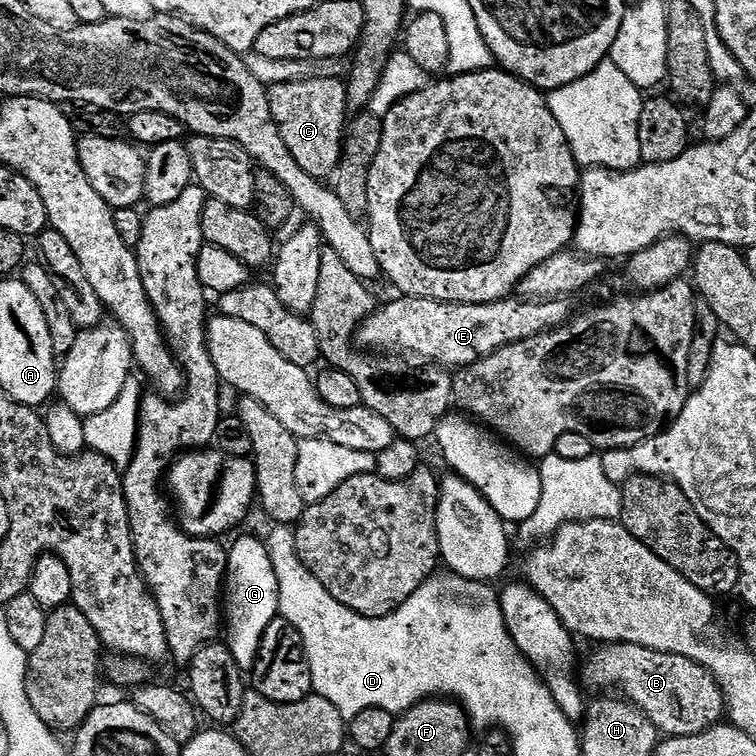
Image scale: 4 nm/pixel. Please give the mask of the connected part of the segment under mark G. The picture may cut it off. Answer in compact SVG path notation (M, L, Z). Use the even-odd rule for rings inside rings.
M251 534L243 535L229 547L222 606L226 643L241 671L248 672L256 661L262 634L279 615L279 590L267 543Z

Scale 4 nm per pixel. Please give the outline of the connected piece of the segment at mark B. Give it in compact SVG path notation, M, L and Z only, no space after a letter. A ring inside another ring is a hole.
M601 643L588 656L584 664L584 678L582 680L592 688L617 688L619 695L644 712L644 717L657 728L665 737L689 736L702 734L702 730L712 728L725 719L724 692L718 686L709 672L698 662L678 654L666 654L658 650L650 650L646 646L637 644Z

